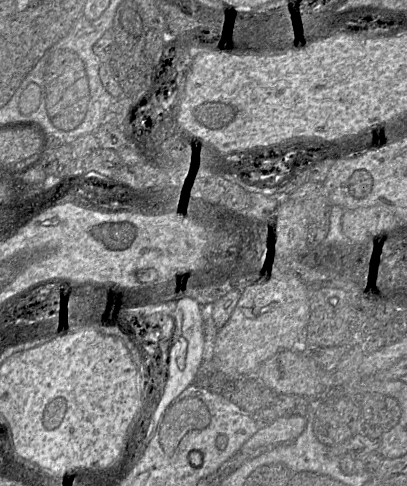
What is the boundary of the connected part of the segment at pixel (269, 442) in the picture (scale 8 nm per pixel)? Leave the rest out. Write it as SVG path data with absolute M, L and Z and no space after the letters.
M306 416L278 417L271 425L258 429L240 448L254 450L261 446L276 446L295 440L305 429Z

